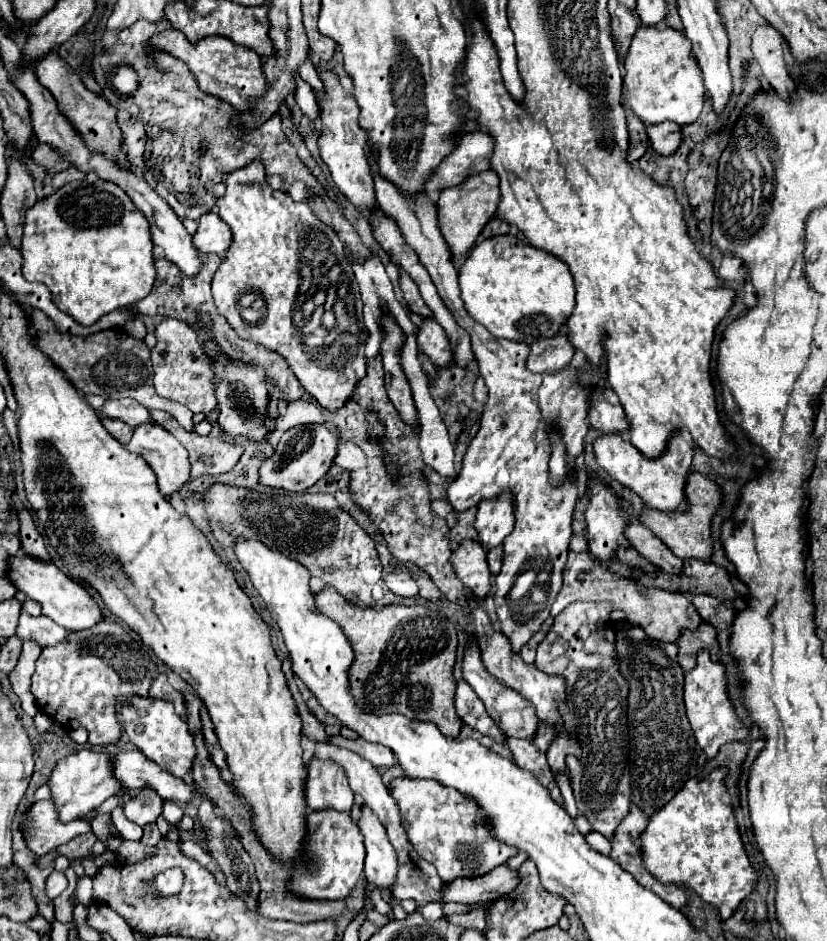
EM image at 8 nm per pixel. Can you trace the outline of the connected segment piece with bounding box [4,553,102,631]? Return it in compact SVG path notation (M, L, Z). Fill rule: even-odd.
M20 553L10 555L6 563L8 567L4 575L16 585L18 591L26 593L28 599L38 601L42 605L42 615L50 617L58 625L70 631L82 631L102 619L102 613L96 601L88 595L88 591L80 587L76 581L72 581L66 573L62 573L54 563L42 559L30 559L30 555L20 555Z

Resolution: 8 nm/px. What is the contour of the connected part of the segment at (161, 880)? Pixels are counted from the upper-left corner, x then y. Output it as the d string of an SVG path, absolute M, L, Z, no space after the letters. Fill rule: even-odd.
M172 867L172 869L166 869L166 871L158 873L150 881L150 885L156 887L160 897L170 897L170 895L176 895L182 889L182 879L184 879L182 871L178 867Z

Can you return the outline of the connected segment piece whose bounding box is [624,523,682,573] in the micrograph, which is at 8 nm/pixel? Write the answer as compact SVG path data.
M640 523L626 525L624 537L650 563L654 563L660 569L670 571L670 573L678 573L680 571L682 561L650 529L646 529L644 525L640 525Z

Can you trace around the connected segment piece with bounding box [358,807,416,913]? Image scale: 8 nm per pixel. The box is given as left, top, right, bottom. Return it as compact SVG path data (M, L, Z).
M364 807L362 809L362 819L358 823L360 833L364 835L364 845L366 845L366 879L368 883L372 883L374 887L382 887L384 891L390 893L388 905L396 907L400 905L404 911L414 911L416 909L416 901L414 899L396 899L394 897L394 881L398 875L398 861L396 861L396 851L390 845L390 841L386 839L386 829L382 827L382 823L378 821L378 817L374 817L374 813Z

